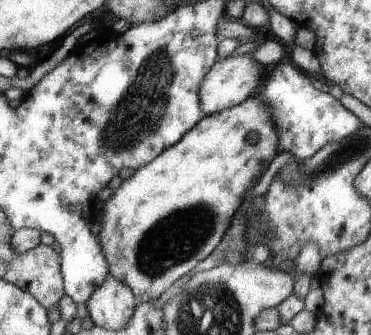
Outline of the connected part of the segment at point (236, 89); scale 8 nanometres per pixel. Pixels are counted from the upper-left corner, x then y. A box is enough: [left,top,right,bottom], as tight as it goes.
[200,53,265,116]

